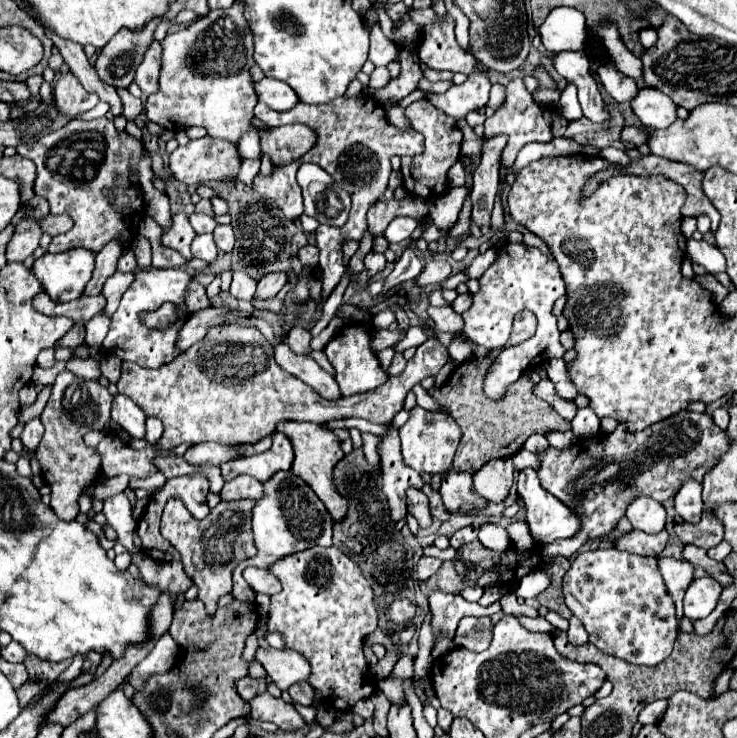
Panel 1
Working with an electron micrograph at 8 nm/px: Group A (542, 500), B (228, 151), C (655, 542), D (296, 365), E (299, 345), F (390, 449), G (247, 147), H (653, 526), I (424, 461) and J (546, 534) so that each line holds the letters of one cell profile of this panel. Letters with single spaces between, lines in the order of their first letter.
A J
B
C
D
E
F
G
H
I

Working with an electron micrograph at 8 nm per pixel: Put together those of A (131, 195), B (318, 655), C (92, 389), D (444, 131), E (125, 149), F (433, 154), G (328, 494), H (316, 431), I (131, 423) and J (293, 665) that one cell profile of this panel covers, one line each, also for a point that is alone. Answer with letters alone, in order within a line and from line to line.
A E
B
C
D F
G H
I
J

